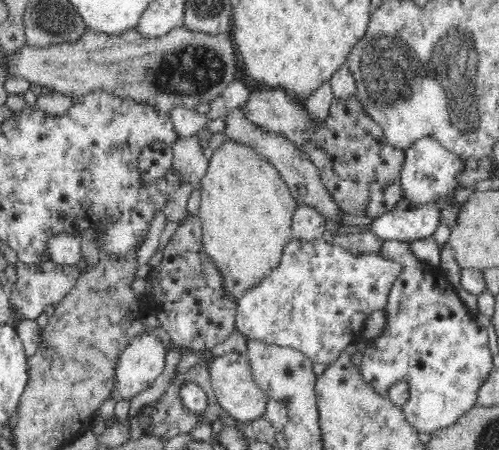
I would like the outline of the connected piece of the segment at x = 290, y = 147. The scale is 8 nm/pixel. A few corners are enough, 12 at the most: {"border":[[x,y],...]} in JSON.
{"border":[[224,115],[223,133],[251,146],[299,204],[339,224],[342,211],[303,151],[280,133]]}

